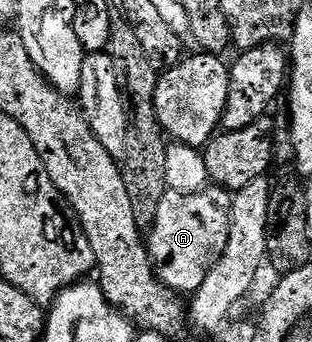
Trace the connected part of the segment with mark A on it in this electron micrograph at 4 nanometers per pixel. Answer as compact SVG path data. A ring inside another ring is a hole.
M211 185L188 195L167 190L165 197L161 197L155 226L149 231L149 250L151 262L155 265L155 277L169 290L194 293L205 281L226 247L232 196L232 192Z

